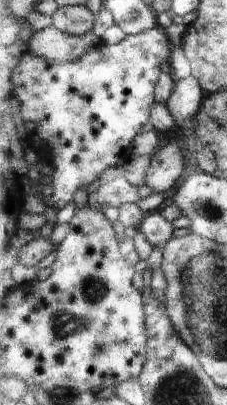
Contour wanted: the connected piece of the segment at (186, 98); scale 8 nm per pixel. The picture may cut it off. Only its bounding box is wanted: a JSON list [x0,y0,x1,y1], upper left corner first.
[169,78,205,120]

